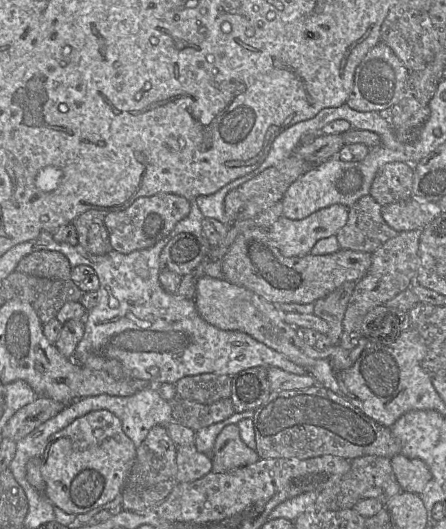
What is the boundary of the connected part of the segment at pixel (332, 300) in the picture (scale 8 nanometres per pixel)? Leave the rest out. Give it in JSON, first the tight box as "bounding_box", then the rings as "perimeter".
{"bounding_box":[314,282,356,344],"perimeter":[[[345,282],[336,290],[314,303],[314,314],[329,325],[327,336],[333,344],[340,344],[345,311],[356,282]]]}

